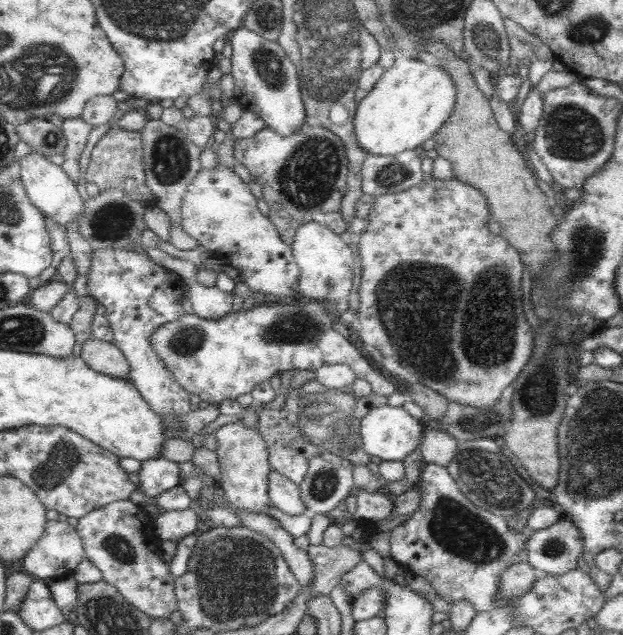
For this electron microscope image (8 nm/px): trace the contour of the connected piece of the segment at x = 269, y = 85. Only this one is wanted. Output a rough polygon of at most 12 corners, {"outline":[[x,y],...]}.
{"outline":[[231,37],[234,98],[282,136],[310,123],[278,41]]}

